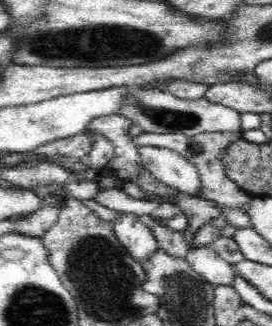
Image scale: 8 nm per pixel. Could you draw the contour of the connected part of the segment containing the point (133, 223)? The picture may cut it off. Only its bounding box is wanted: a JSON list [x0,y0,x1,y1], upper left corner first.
[112,213,159,265]

